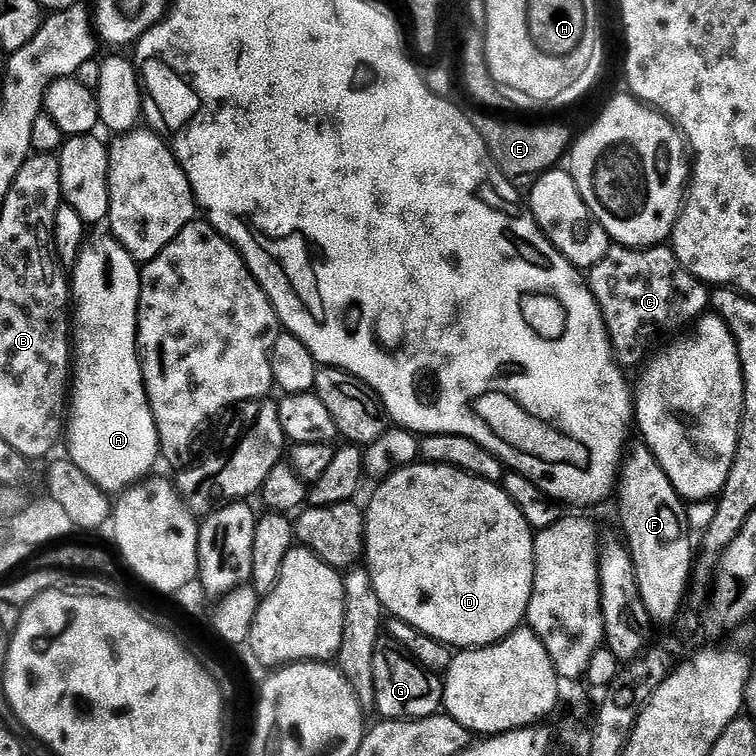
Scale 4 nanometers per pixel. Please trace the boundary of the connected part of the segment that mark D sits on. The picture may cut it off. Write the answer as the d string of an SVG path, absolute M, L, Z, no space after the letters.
M417 462L398 469L391 476L385 476L379 481L377 488L380 489L373 494L368 508L366 504L364 525L366 567L372 576L374 590L389 617L410 622L410 626L422 630L422 634L430 634L430 638L441 640L443 644L456 650L484 648L488 644L496 644L525 623L534 586L534 530L500 484L491 484L490 481L472 476L461 468L447 468L444 464Z

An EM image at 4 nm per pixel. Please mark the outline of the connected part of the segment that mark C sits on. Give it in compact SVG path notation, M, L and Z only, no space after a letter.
M668 246L609 247L608 253L587 273L586 283L608 328L616 362L624 370L639 369L659 340L667 341L683 333L687 324L695 325L710 308L709 285L689 274Z

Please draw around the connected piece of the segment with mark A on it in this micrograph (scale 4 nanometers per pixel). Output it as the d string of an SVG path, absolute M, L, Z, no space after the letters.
M115 236L87 237L86 243L80 250L80 256L76 260L76 266L70 276L70 292L74 297L74 379L70 384L70 427L66 432L66 444L68 440L67 455L80 469L90 477L103 492L120 494L132 487L133 484L145 479L153 471L156 460L161 459L160 439L154 422L154 414L148 405L148 391L144 385L144 370L140 367L140 350L138 347L138 321L140 318L140 268L138 261L118 243Z

